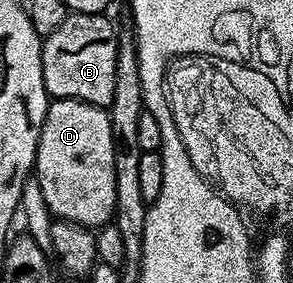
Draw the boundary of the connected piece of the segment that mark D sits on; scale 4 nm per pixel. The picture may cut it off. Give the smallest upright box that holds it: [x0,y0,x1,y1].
[35,99,115,229]

